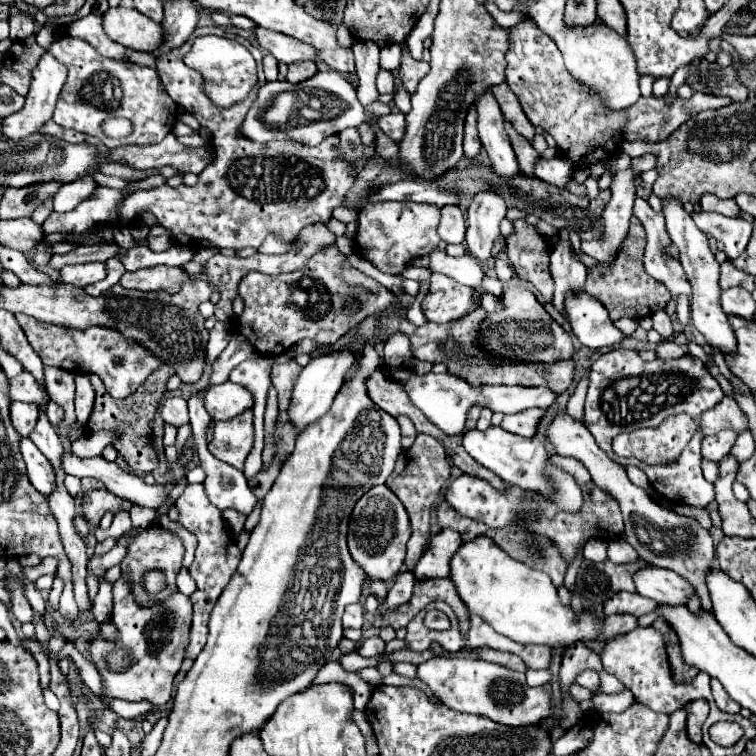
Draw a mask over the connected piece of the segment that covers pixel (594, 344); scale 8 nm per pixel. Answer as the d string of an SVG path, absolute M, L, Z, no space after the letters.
M587 293L575 295L575 299L567 303L567 319L575 337L589 349L615 347L625 339L625 335L609 319L607 309Z

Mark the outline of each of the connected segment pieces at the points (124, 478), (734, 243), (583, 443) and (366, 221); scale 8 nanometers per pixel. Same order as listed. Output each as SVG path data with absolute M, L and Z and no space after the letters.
M63 453L61 467L65 473L75 477L93 477L105 483L105 487L121 499L129 499L141 507L161 507L167 499L175 483L167 485L147 485L141 477L133 473L125 473L117 467L117 463L109 463L103 457L79 459L73 453Z
M705 211L693 213L693 219L703 233L711 233L717 241L725 243L725 255L729 259L739 257L751 239L753 225L745 219L723 217L719 213L705 213Z
M567 413L555 417L555 421L551 423L551 427L547 431L547 439L551 441L551 445L555 447L555 451L559 455L571 455L571 457L583 461L583 465L589 469L589 473L593 477L593 483L597 483L603 491L611 493L619 501L621 513L625 519L623 539L639 553L639 557L655 567L671 569L671 571L679 573L681 577L689 579L689 583L697 589L701 607L707 613L713 613L711 599L707 595L707 585L705 585L705 573L711 567L711 561L715 557L713 539L711 539L709 531L699 527L699 523L695 523L695 519L687 519L683 515L673 513L671 509L663 509L661 505L657 505L643 489L639 489L637 485L633 485L629 481L625 469L619 463L611 461L599 449L599 445L595 443L595 439L587 431L587 427L579 421L573 421Z
M369 203L359 213L359 231L355 235L357 253L371 261L379 271L399 275L415 255L429 255L441 241L437 235L441 209L425 203Z

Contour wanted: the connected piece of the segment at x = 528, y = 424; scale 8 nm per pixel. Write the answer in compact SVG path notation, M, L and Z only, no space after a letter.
M527 409L521 413L513 413L513 415L505 415L501 427L509 433L521 435L521 437L533 437L537 433L539 421L543 419L545 411L543 409Z

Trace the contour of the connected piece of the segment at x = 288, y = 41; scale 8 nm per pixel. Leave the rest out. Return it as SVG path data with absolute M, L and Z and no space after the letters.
M255 27L255 37L257 37L261 49L265 49L277 61L287 63L287 65L293 61L317 57L315 51L311 51L311 47L307 47L305 43L299 43L297 39L291 39L289 35L279 35L279 33L267 31L263 27Z

